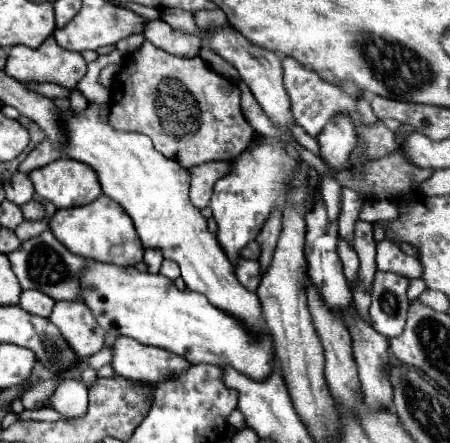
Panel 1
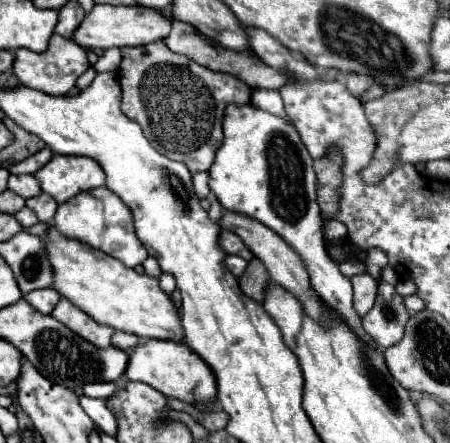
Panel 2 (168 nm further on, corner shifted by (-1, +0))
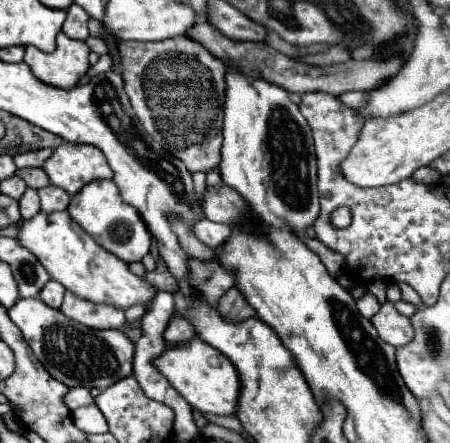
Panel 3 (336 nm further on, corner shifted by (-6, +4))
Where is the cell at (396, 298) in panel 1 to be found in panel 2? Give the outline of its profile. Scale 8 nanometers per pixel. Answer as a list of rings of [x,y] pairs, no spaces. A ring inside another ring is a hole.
[[[381,280],[375,306],[363,316],[365,332],[377,342],[379,348],[385,350],[401,340],[407,320],[409,314],[403,304],[403,296],[397,294],[393,284]]]

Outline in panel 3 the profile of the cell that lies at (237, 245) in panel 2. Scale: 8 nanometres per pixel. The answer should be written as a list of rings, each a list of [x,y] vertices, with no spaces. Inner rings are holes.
[[[202,218],[194,224],[194,234],[198,240],[202,240],[206,246],[214,248],[218,252],[218,248],[228,240],[230,236],[230,226],[228,224],[218,224],[218,222],[212,222],[208,218]]]

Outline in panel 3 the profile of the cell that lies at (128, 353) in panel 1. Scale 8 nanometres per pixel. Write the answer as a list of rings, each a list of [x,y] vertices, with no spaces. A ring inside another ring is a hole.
[[[192,338],[190,344],[166,348],[160,358],[154,360],[154,364],[160,368],[160,372],[168,378],[168,382],[180,392],[180,396],[192,404],[192,408],[198,408],[204,414],[236,414],[238,398],[240,398],[240,374],[236,366],[216,348],[206,344],[200,338]]]

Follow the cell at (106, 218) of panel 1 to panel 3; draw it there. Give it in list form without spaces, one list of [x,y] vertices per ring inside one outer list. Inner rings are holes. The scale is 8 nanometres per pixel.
[[[92,180],[86,184],[78,194],[72,196],[72,202],[68,206],[68,214],[76,224],[80,224],[102,248],[112,252],[124,262],[140,262],[148,250],[152,236],[142,220],[138,216],[138,210],[130,204],[126,204],[118,192],[118,186],[112,180]]]

